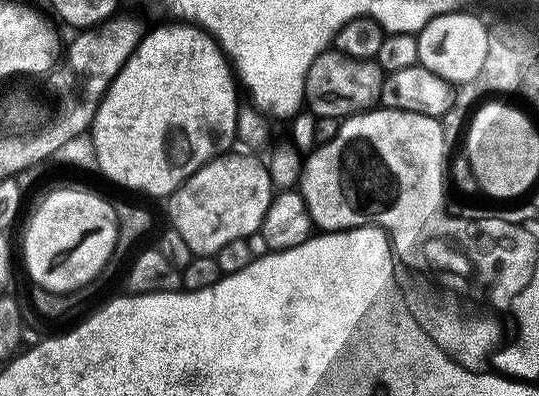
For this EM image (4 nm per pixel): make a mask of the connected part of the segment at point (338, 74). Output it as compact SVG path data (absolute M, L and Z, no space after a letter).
M328 50L315 59L313 66L309 66L303 99L306 107L315 111L316 117L346 118L356 116L358 112L370 112L379 104L384 75L374 60L353 60L339 52Z

